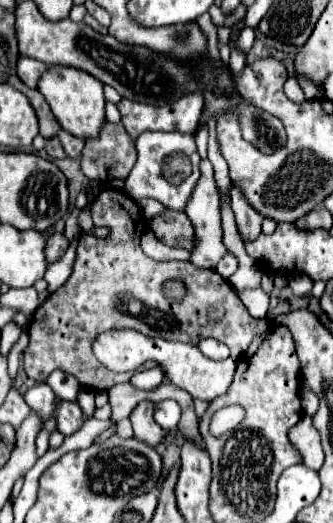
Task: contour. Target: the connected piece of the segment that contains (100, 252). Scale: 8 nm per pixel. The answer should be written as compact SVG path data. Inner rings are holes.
M104 188L92 204L92 220L94 226L108 226L112 234L108 240L100 240L92 232L82 232L72 276L66 280L64 286L60 286L54 294L50 294L48 300L32 314L30 334L28 334L30 344L24 350L24 368L28 378L36 382L44 382L54 370L64 370L76 376L80 384L84 384L90 390L110 390L114 384L128 382L134 376L134 372L126 372L126 374L110 372L92 354L92 342L96 340L96 336L110 328L134 328L148 336L160 336L170 342L184 342L194 346L198 346L198 342L204 338L214 338L224 342L230 348L232 358L236 360L238 354L242 354L250 346L254 334L260 334L272 326L270 320L252 318L246 306L242 304L242 300L238 298L238 294L234 292L234 288L214 270L196 268L190 262L180 262L180 260L168 260L168 262L150 260L140 248L140 236L146 230L146 218L140 206L134 200L130 200L122 190ZM168 280L180 280L186 286L186 296L180 300L168 298L164 294L164 284Z

